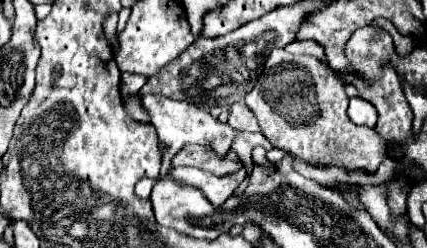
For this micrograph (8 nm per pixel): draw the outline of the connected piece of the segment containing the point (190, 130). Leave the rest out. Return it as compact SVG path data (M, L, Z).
M147 94L141 98L145 110L149 112L151 116L151 124L157 128L157 134L159 134L159 150L161 150L161 156L163 156L163 170L167 172L169 170L169 164L171 164L171 158L185 146L189 144L203 144L203 146L211 146L213 152L225 156L231 142L233 142L233 134L235 130L229 126L229 124L223 124L219 122L217 118L213 118L207 110L201 110L197 108L195 104L189 104L189 102L177 102L177 100L171 100L171 98L165 98L165 96L159 96L159 94Z

